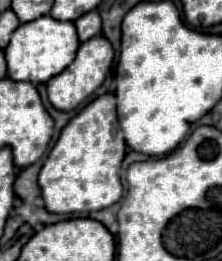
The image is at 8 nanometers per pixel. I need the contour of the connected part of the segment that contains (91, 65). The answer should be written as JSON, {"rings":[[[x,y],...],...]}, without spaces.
{"rings":[[[104,35],[92,37],[92,41],[84,41],[80,45],[78,53],[76,53],[74,63],[48,81],[48,99],[50,99],[50,103],[60,111],[76,109],[86,97],[90,97],[102,85],[102,81],[106,79],[106,73],[109,73],[112,69],[113,63],[114,49]]]}

